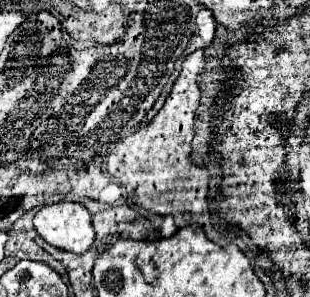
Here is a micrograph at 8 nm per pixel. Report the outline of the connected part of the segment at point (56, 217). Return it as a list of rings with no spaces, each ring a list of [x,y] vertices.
[[[80,203],[44,205],[34,215],[34,229],[46,243],[70,253],[84,253],[94,243],[92,215]]]

